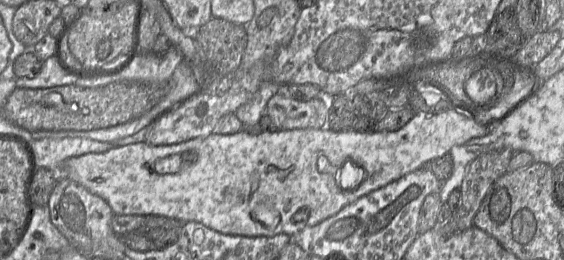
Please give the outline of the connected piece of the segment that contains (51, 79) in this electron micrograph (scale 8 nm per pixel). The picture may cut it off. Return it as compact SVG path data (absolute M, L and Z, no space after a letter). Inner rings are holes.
M54 56L49 57L42 63L39 74L32 78L18 78L17 88L40 89L66 86L76 83L77 78L66 73L59 65Z

